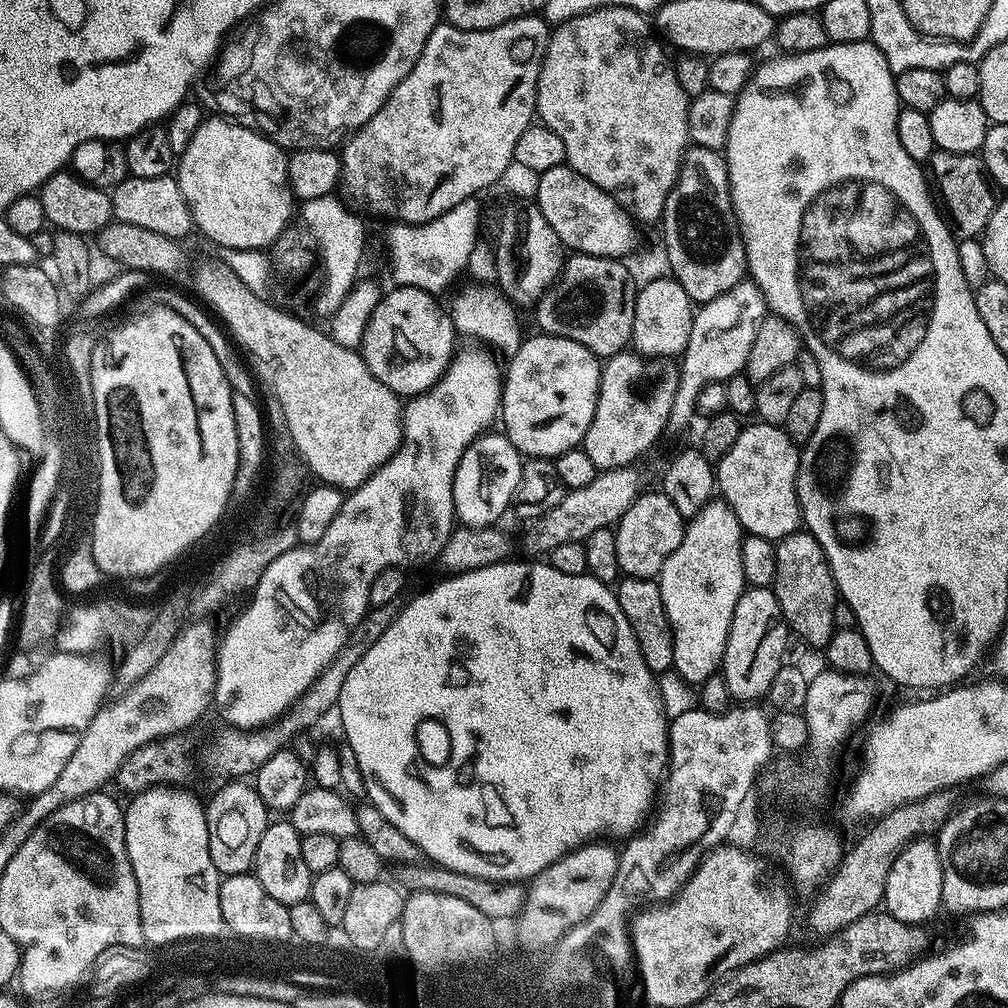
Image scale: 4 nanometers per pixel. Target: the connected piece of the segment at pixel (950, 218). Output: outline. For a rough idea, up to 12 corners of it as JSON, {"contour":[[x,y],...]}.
{"contour":[[937,150],[931,191],[957,241],[977,239],[998,203],[983,155]]}

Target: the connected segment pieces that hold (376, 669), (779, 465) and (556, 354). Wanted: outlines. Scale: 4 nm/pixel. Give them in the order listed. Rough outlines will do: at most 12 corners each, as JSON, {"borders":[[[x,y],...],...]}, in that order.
{"borders":[[[452,574],[338,701],[433,865],[531,881],[668,763],[615,591]],[[755,422],[715,465],[747,535],[801,527],[802,452]],[[535,334],[502,376],[503,435],[525,457],[581,447],[601,361]]]}

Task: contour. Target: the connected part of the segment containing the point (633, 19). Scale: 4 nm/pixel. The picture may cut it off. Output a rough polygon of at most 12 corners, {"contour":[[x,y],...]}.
{"contour":[[649,17],[555,25],[536,91],[568,167],[663,217],[690,98]]}

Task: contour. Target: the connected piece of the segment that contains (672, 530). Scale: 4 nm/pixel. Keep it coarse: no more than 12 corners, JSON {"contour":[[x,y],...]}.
{"contour":[[641,491],[614,528],[624,576],[659,577],[686,517]]}

